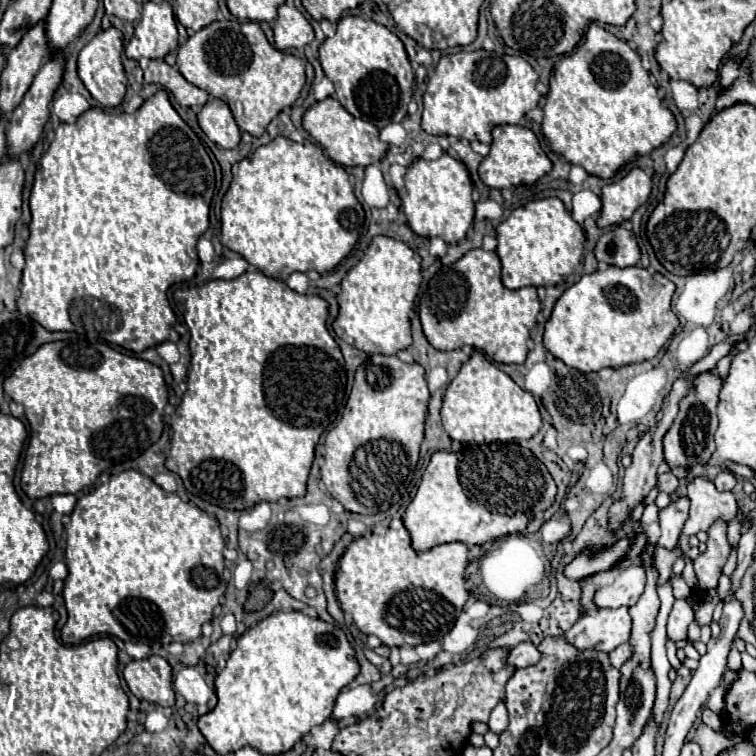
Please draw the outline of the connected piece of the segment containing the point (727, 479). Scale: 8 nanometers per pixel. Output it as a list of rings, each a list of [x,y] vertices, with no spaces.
[[[724,469],[724,471],[720,471],[718,475],[716,475],[716,479],[714,479],[714,485],[722,491],[722,489],[732,489],[734,485],[736,485],[736,475],[732,473],[732,471],[728,471],[728,469]]]

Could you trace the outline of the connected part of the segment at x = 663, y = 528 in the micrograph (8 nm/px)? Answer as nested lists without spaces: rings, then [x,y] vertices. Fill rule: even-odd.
[[[678,497],[668,507],[660,509],[658,519],[660,519],[658,545],[666,549],[674,549],[674,545],[678,543],[678,535],[688,519],[688,497]]]

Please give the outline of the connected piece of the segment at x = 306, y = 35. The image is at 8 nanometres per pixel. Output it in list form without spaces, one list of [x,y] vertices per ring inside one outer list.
[[[286,3],[278,7],[278,19],[272,23],[272,31],[278,49],[302,49],[314,39],[314,31],[306,17]]]

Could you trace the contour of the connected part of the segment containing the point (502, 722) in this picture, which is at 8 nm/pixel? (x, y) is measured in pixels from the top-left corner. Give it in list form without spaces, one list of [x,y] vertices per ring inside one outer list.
[[[500,701],[500,703],[494,707],[492,715],[490,715],[488,727],[490,727],[490,731],[494,731],[494,733],[500,735],[500,733],[506,729],[506,725],[508,725],[508,709],[506,709],[506,703]]]

